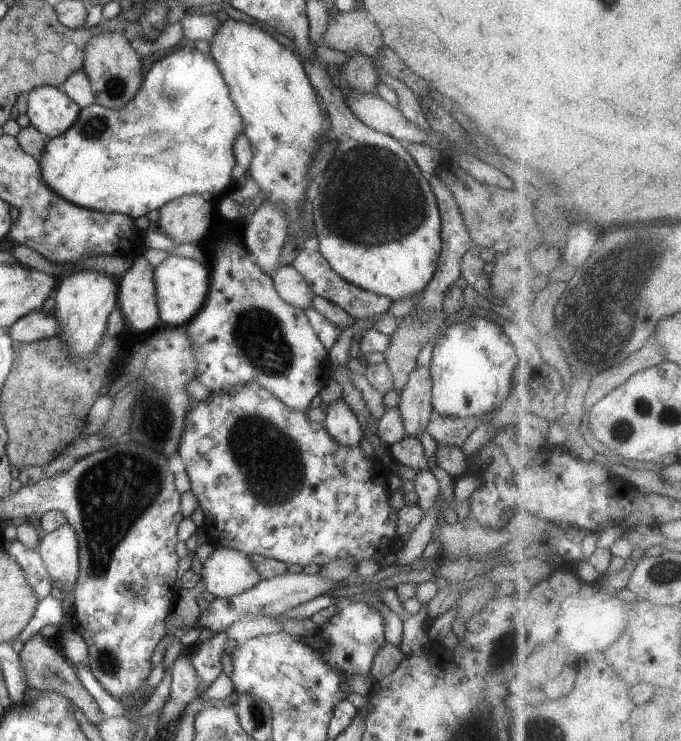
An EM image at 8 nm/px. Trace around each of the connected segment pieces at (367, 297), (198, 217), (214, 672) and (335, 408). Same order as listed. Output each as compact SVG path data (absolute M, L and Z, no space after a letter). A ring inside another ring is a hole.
M304 248L298 251L296 259L291 265L307 280L315 296L322 296L322 298L338 304L342 310L348 312L356 321L376 316L376 314L386 314L386 311L390 308L390 304L393 302L386 295L367 291L338 276L338 273L330 268L328 261L316 250Z
M184 195L163 204L156 228L179 246L184 243L198 245L208 237L215 224L214 206L202 195Z
M216 633L212 638L207 639L200 645L194 644L189 648L191 661L201 678L201 693L220 676L222 671L222 654L228 652L229 636Z
M343 397L324 406L324 410L326 418L323 425L330 436L333 436L341 445L359 446L365 432L355 412L348 407Z

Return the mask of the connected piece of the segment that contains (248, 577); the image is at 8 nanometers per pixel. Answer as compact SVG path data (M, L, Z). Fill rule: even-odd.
M216 546L202 564L201 580L215 598L230 598L258 584L262 578L249 555L242 551Z

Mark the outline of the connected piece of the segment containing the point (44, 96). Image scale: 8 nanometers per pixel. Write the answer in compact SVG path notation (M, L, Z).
M41 86L28 94L26 114L31 125L49 139L60 136L78 120L78 106L59 87Z

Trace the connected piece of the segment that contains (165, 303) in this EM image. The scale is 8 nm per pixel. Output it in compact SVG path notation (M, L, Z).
M168 255L161 264L154 267L157 301L159 306L160 326L172 324L183 329L205 303L211 279L209 264L202 264L195 259Z

